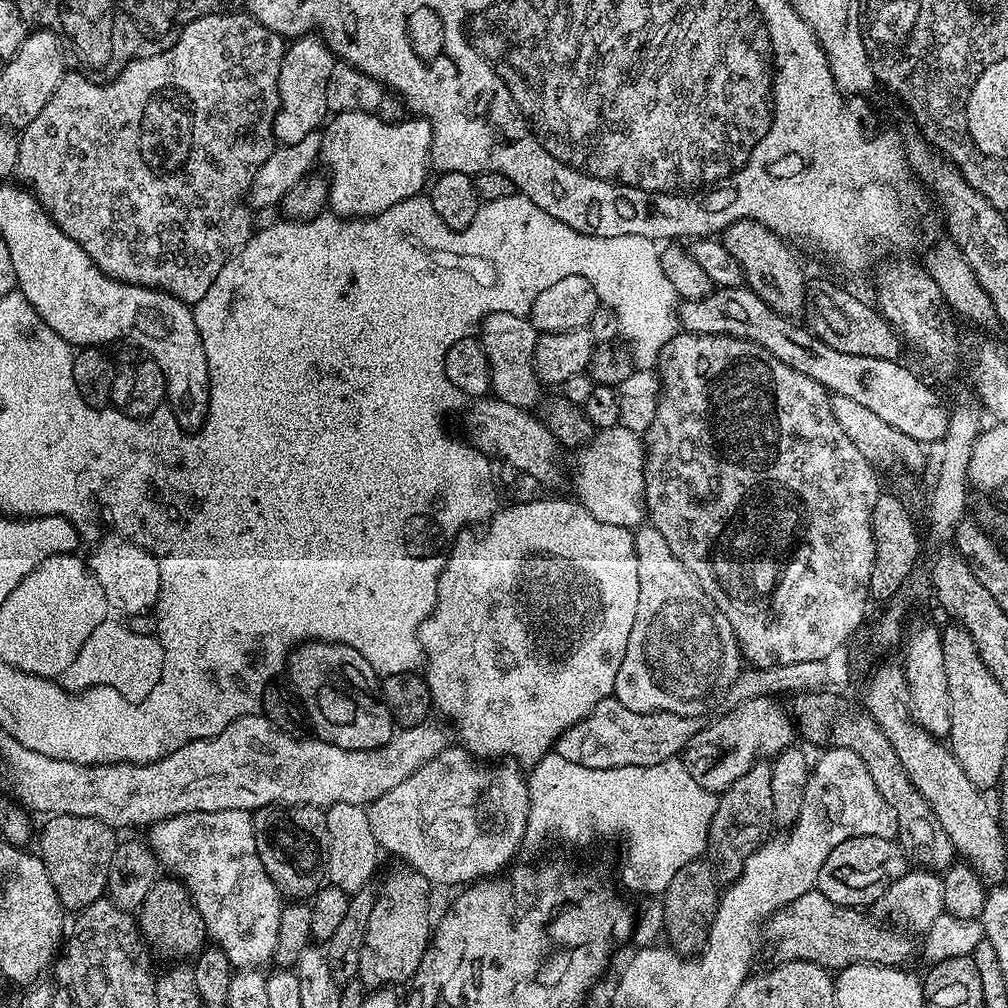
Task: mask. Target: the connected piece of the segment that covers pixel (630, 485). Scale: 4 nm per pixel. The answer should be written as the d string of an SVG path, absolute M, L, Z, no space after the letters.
M619 426L599 429L592 439L579 449L576 460L576 492L578 503L598 522L622 526L629 530L643 525L646 520L644 506L644 462L646 449L641 433Z

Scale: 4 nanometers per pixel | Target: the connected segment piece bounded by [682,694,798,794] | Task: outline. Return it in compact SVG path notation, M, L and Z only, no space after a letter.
M768 694L741 700L733 703L725 716L718 717L701 732L700 729L693 731L682 759L698 786L707 792L725 792L761 758L775 758L780 752L793 747L798 736L793 718L789 709L785 705L783 708L776 700L779 699Z

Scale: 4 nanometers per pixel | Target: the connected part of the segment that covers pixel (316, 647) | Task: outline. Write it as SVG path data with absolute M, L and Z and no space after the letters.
M309 640L293 648L286 676L292 691L304 705L307 723L316 727L315 735L319 739L359 752L370 752L390 742L394 725L382 695L381 681L358 650L345 644Z

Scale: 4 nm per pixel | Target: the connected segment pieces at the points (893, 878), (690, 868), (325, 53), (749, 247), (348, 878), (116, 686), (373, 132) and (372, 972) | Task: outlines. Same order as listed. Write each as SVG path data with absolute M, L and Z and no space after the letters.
M877 836L850 838L826 854L822 870L818 870L816 888L826 894L830 902L838 902L838 906L863 909L868 906L864 904L875 905L887 888L898 882L898 878L902 878L909 868L909 857L905 856L904 849L895 839Z
M701 858L686 862L674 878L670 878L670 886L662 893L664 906L664 932L667 943L681 956L694 956L706 946L710 930L714 926L714 918L718 914L721 885L709 861Z
M316 34L293 39L285 47L282 70L278 74L280 105L274 118L277 145L302 142L306 134L317 131L325 123L329 115L326 106L326 78L330 78L330 70L334 70L337 62L337 57L333 56L327 44Z
M742 219L725 228L722 241L743 269L743 279L747 287L756 292L780 316L796 318L806 308L806 279L796 256L791 252L789 245L775 232L771 232L765 224L757 220Z
M331 804L324 812L328 831L328 862L326 880L329 885L346 893L369 887L372 875L380 864L382 849L370 831L370 818L363 804Z
M106 618L94 628L79 654L62 677L63 687L71 693L90 688L112 688L131 704L140 704L156 689L164 669L165 652L155 635L134 632Z
M374 112L335 113L320 137L319 159L328 167L328 208L349 218L382 214L425 191L431 158L432 131L425 120L405 118L387 124Z
M400 866L397 872L390 873L378 884L374 910L370 910L370 926L366 926L366 942L362 946L358 973L365 989L407 985L415 976L434 931L432 892L434 888L428 879L407 866Z

